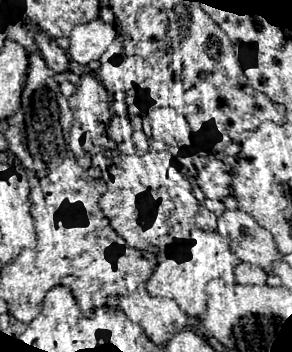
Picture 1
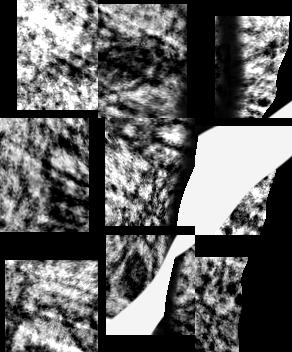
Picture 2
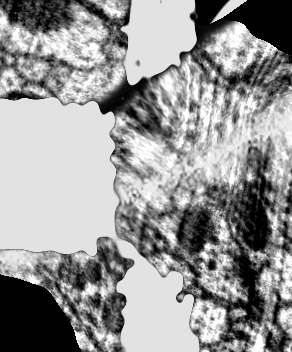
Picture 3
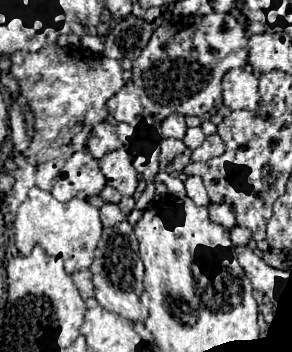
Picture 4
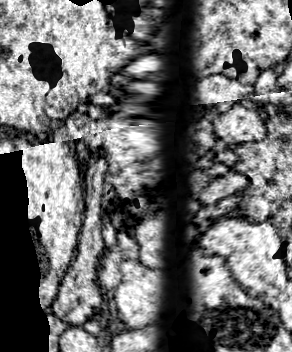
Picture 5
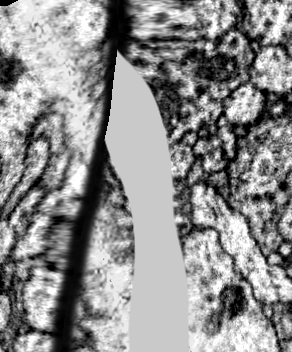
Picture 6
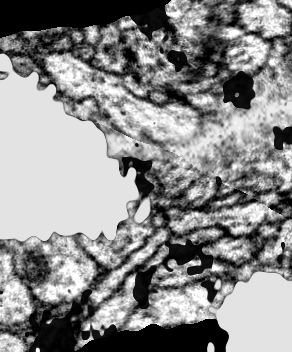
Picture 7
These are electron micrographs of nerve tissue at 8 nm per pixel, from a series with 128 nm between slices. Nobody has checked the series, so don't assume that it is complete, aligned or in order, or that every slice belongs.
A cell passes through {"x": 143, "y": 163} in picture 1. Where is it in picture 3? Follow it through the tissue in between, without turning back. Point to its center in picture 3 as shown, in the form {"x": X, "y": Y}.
{"x": 136, "y": 145}

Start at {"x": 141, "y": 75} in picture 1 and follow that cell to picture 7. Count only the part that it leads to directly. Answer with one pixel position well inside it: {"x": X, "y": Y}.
{"x": 246, "y": 53}

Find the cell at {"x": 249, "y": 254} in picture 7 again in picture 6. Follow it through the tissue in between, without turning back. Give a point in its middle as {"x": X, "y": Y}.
{"x": 39, "y": 150}

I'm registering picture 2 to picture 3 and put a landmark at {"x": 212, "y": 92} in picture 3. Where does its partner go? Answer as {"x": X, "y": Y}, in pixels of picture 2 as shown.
{"x": 2, "y": 146}

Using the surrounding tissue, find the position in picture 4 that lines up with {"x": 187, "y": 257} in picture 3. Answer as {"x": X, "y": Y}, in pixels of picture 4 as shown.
{"x": 208, "y": 80}

